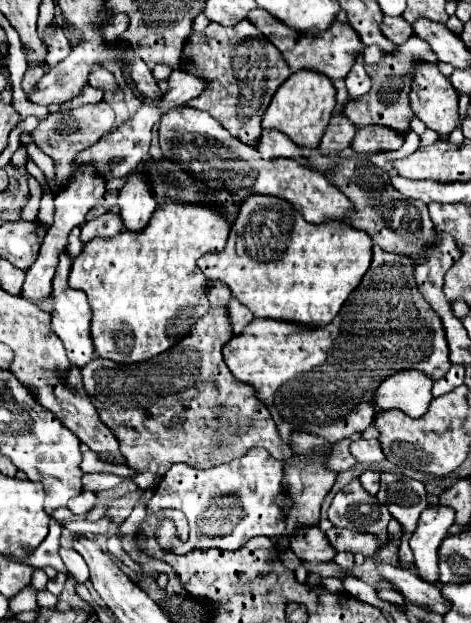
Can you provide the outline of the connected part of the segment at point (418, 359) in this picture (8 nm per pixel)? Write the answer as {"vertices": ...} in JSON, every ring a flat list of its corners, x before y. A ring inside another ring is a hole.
{"vertices":[[374,246,374,258,368,272,330,324,304,326,288,320,256,318,244,328,240,336,234,336,224,346,224,362,240,382,252,384,256,388,260,400,264,400,272,414,272,420,276,422,280,438,286,444,292,444,290,438,294,432,320,436,330,444,338,440,330,446,324,460,324,466,336,474,356,464,354,456,348,450,348,438,352,438,354,434,362,434,372,424,376,414,372,398,384,378,400,370,416,368,438,380,452,366,452,362,448,360,448,344,442,320,416,286,414,260,410,256,386,252,380,246]]}

